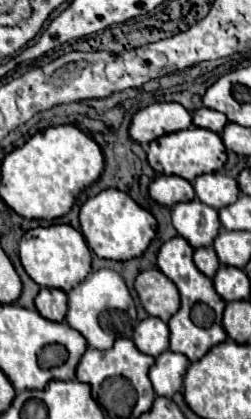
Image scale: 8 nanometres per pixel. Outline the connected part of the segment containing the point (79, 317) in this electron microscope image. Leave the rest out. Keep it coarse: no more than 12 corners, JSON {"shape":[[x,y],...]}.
{"shape":[[103,268],[67,292],[65,320],[89,348],[131,338],[137,310]]}

